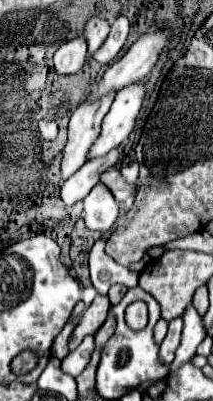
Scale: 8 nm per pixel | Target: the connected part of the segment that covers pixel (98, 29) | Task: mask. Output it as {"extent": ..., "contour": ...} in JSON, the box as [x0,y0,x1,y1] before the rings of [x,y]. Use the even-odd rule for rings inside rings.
{"extent":[84,16,110,52],"contour":[[[92,16],[88,22],[86,22],[86,28],[84,28],[84,36],[88,40],[88,52],[96,52],[102,42],[106,40],[110,32],[110,22],[106,18],[100,18],[100,16]]]}

